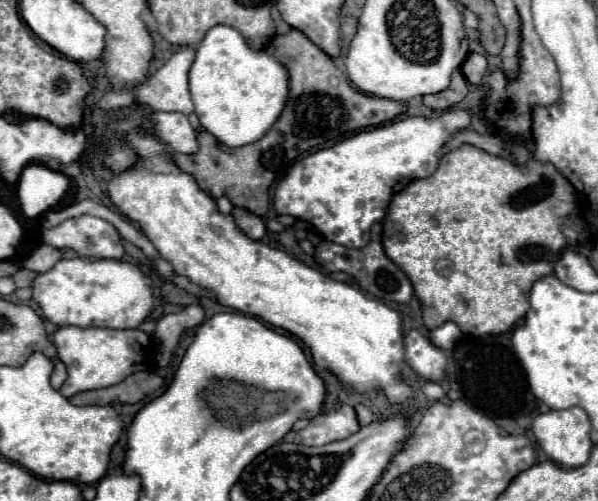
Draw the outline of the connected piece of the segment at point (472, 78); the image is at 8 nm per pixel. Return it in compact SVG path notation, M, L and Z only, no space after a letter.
M471 53L471 55L463 61L463 65L461 65L461 73L463 73L463 77L465 77L469 83L477 85L477 83L481 81L481 77L487 73L487 59L485 59L485 55L481 55L481 53Z

